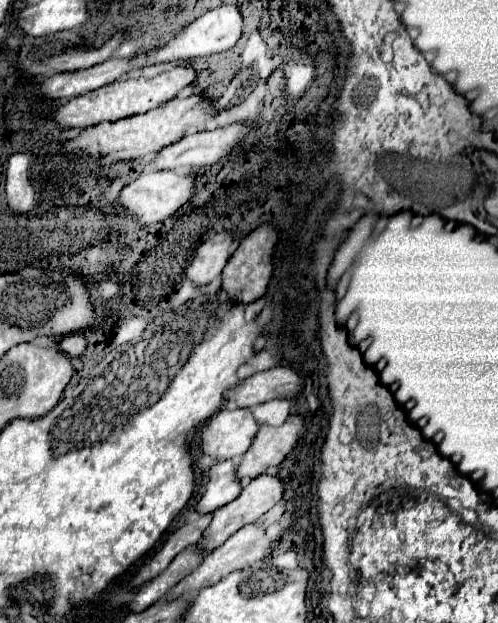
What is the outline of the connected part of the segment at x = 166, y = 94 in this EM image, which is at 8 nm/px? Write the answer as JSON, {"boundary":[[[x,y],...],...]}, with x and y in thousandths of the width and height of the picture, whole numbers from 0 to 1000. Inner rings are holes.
{"boundary":[[[349,106],[345,112],[333,112],[309,125],[253,125],[253,128],[233,128],[217,138],[205,138],[189,148],[177,148],[169,154],[145,157],[137,167],[120,170],[108,183],[108,189],[120,196],[124,205],[169,205],[169,202],[189,202],[209,193],[237,193],[253,189],[265,183],[285,183],[301,173],[313,173],[325,164],[337,164],[349,157],[365,141],[382,138],[394,128],[394,112],[386,106]]]}

